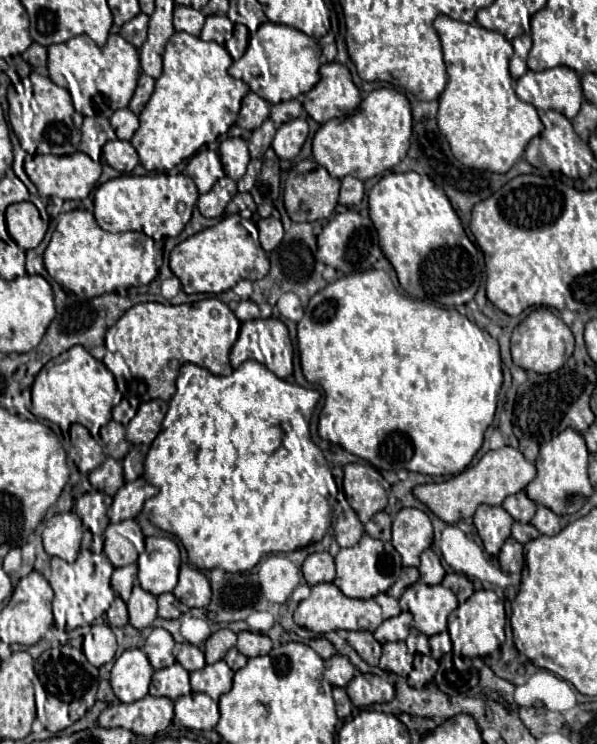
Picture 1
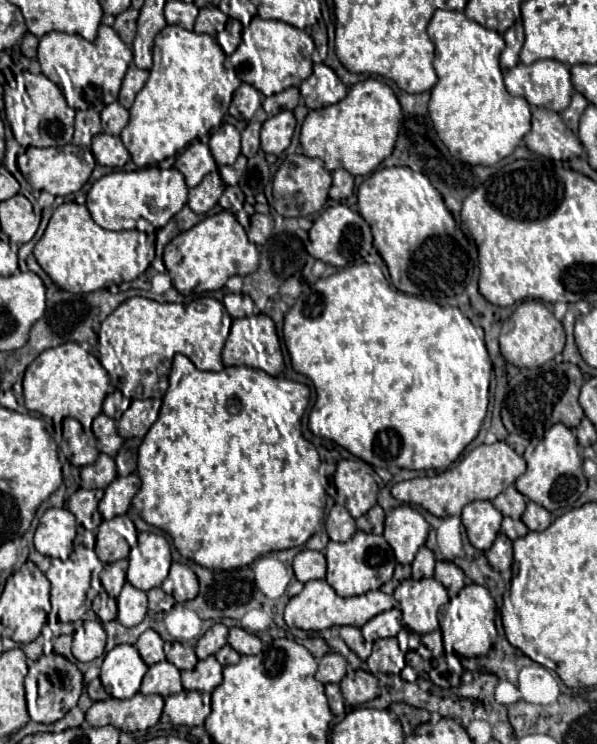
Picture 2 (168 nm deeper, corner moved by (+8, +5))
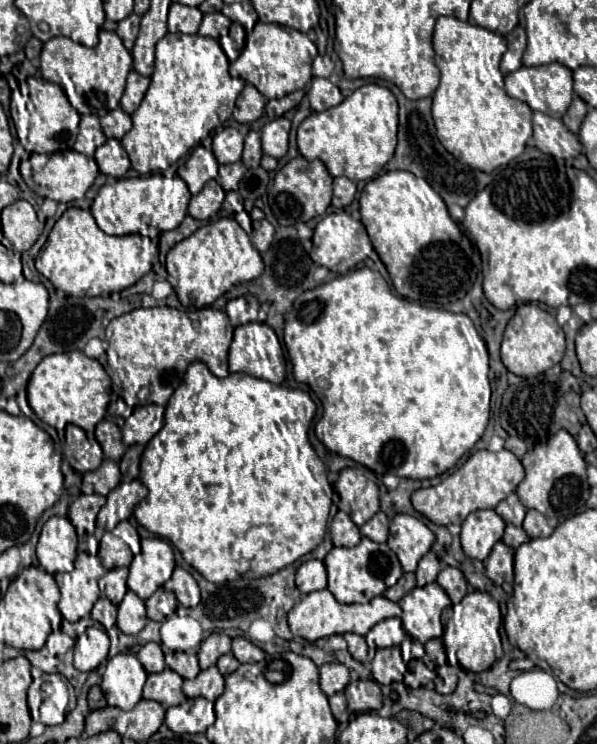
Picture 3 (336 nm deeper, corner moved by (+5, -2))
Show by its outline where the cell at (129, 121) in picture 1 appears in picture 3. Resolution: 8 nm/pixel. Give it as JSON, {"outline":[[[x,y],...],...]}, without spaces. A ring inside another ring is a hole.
{"outline":[[[120,107],[106,113],[102,119],[102,129],[104,129],[104,135],[106,137],[114,137],[114,139],[122,139],[126,131],[132,129],[132,119],[128,113],[124,113]]]}

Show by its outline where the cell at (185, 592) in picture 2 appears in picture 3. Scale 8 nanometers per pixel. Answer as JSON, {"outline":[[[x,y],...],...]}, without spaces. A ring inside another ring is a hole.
{"outline":[[[176,567],[170,581],[164,583],[164,589],[172,591],[176,595],[176,599],[184,605],[184,607],[196,607],[200,603],[200,589],[198,583],[194,581],[194,577],[182,569]]]}

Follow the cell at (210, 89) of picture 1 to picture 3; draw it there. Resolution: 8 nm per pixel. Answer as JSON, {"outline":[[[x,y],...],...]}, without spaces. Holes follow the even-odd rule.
{"outline":[[[166,33],[156,43],[156,67],[140,107],[132,113],[134,125],[122,137],[132,167],[138,173],[168,169],[230,119],[242,87],[244,81],[228,73],[228,57],[216,39]]]}

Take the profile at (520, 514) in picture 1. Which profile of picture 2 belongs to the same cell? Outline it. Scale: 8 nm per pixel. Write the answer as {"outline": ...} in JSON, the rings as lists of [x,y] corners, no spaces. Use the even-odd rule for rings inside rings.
{"outline":[[[509,486],[507,490],[503,490],[495,500],[493,500],[495,508],[503,514],[503,516],[509,516],[513,520],[521,518],[521,514],[525,512],[525,496],[515,488],[515,486]]]}

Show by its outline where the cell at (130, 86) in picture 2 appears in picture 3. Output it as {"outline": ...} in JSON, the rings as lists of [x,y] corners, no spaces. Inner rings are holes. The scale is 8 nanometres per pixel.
{"outline":[[[130,71],[128,83],[126,83],[126,91],[124,91],[122,101],[120,101],[122,111],[132,113],[140,105],[140,101],[144,99],[144,93],[146,93],[148,85],[150,85],[150,79],[148,77],[142,77],[136,71]]]}

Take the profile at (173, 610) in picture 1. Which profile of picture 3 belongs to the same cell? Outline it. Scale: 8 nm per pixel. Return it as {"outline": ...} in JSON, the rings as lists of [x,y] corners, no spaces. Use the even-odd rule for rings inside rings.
{"outline":[[[163,587],[146,601],[146,613],[148,613],[148,619],[152,619],[152,621],[163,621],[177,607],[178,601],[174,593],[165,590]]]}

